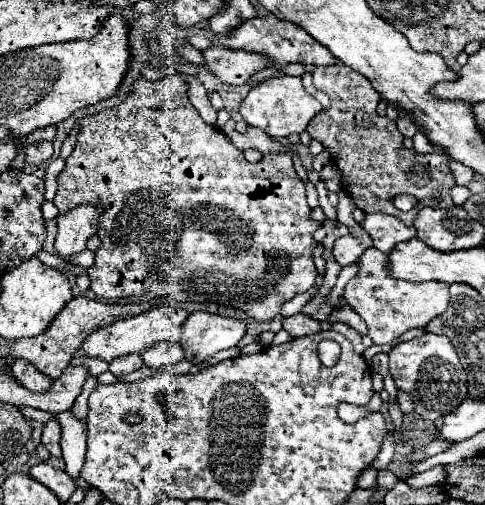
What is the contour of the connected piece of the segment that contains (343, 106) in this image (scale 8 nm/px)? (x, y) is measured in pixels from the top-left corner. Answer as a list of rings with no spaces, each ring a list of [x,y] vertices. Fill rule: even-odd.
[[[342,64],[318,66],[314,70],[314,86],[326,92],[332,100],[328,110],[320,110],[308,124],[306,132],[332,150],[332,162],[342,170],[344,190],[350,192],[356,206],[364,212],[386,212],[412,226],[416,214],[424,206],[452,208],[454,202],[448,194],[454,184],[454,176],[448,168],[448,158],[442,154],[418,154],[402,146],[404,136],[398,132],[394,120],[376,114],[380,94],[366,82],[366,78],[354,70],[346,70]],[[432,192],[440,192],[440,200],[432,198]],[[398,194],[410,194],[418,204],[410,212],[402,212],[394,206]]]

